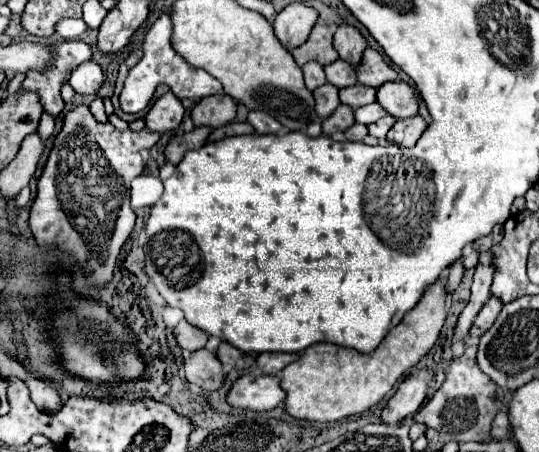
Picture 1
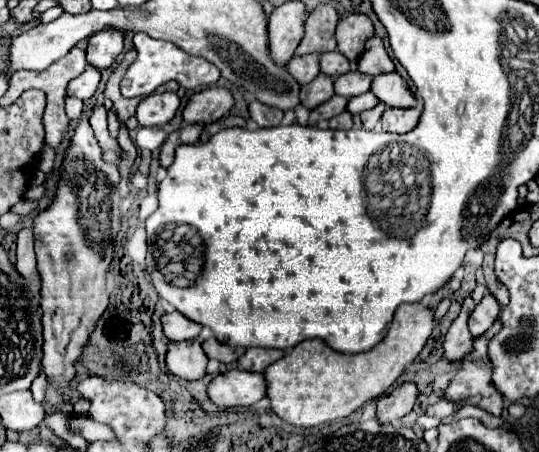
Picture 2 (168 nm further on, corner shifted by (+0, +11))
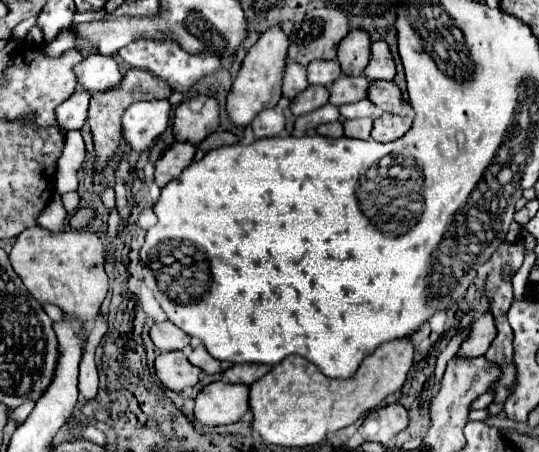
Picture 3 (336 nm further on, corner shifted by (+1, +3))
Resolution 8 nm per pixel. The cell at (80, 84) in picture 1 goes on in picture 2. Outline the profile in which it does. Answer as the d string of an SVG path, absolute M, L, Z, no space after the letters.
M88 66L78 78L74 78L68 84L68 92L66 94L72 96L72 98L78 98L78 100L88 100L96 92L98 82L100 82L100 70Z

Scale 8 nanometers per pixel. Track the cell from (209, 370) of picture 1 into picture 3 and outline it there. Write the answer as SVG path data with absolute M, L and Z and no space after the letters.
M163 352L155 360L157 378L173 392L181 392L199 382L201 370L195 368L183 352Z

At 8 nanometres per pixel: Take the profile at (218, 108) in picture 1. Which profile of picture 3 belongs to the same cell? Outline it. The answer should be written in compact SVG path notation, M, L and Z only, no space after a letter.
M193 96L183 100L173 118L173 134L177 140L191 144L203 142L219 128L219 102L213 96Z

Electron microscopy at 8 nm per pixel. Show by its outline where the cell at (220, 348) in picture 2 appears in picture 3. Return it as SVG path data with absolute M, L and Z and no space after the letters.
M197 346L191 356L189 356L189 362L197 368L201 368L203 372L207 374L221 374L223 372L223 364L219 360L215 360L207 350L205 346Z

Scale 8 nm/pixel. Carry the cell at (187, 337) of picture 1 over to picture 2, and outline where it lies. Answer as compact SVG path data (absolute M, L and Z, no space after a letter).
M170 312L170 314L164 314L162 318L162 332L164 336L170 340L170 342L180 342L180 340L192 340L200 334L202 326L188 320L186 316L182 316L180 312Z

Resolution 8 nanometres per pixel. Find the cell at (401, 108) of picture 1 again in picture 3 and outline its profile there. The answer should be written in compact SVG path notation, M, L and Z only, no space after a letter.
M371 82L367 98L375 106L379 106L381 110L391 112L391 114L401 114L403 106L405 106L403 94L395 82Z

